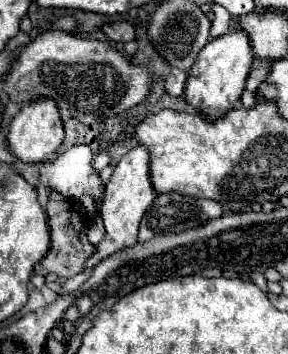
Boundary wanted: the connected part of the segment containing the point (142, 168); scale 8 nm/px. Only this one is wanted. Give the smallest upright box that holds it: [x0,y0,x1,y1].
[57,146,155,296]

